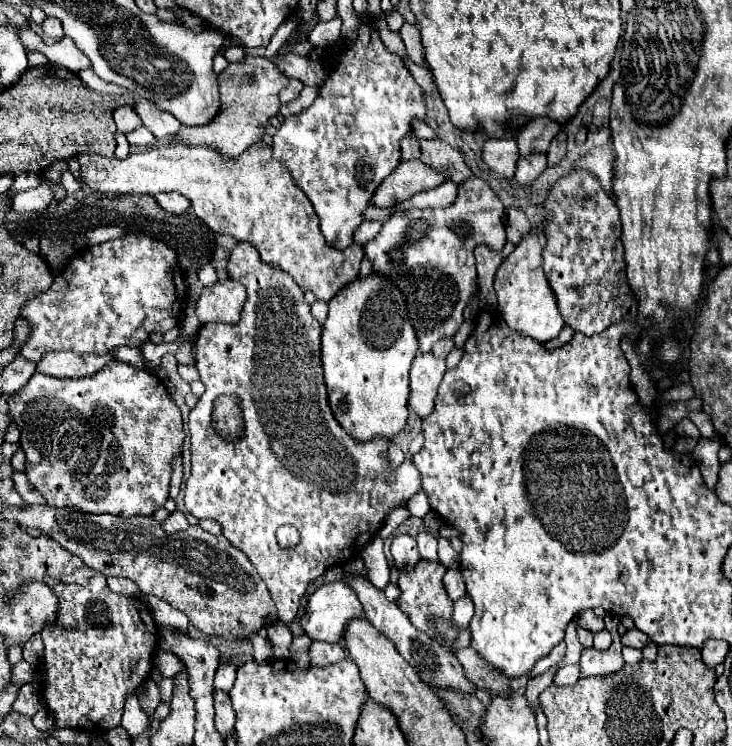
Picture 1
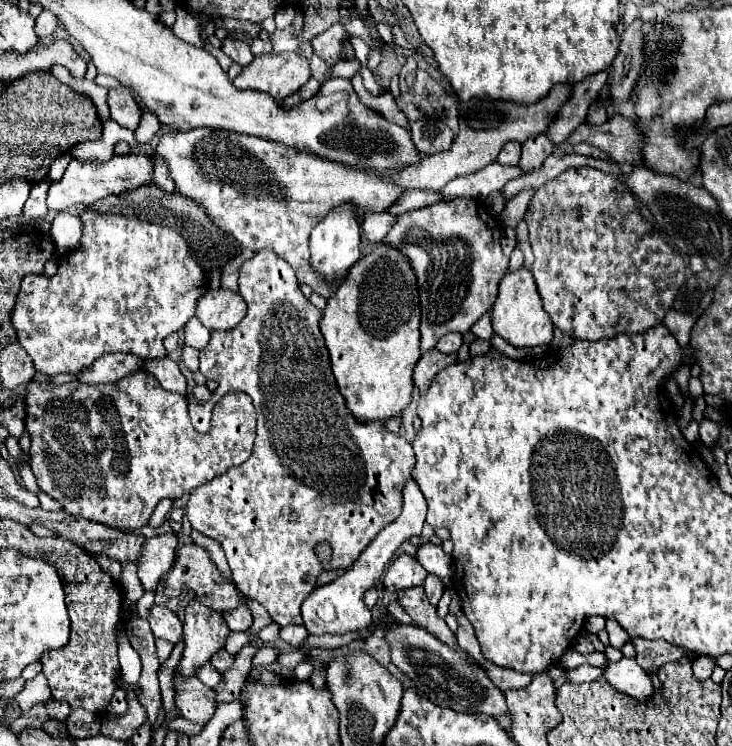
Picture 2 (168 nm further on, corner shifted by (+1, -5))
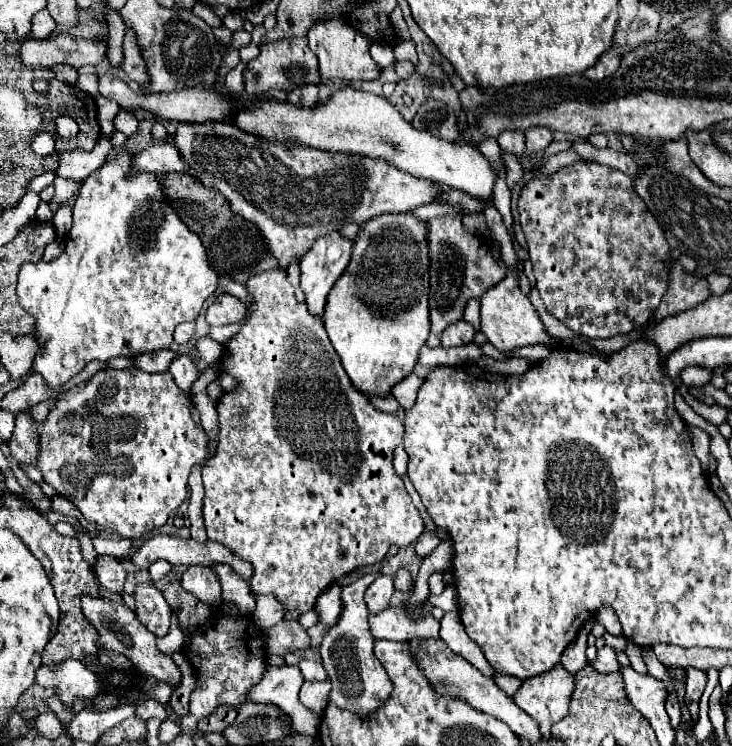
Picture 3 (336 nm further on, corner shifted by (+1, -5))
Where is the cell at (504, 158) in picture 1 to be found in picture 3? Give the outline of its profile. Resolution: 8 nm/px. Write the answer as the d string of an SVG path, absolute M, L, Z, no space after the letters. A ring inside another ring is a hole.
M515 130L515 132L503 132L499 138L497 138L501 150L513 154L513 156L521 156L525 152L525 136L523 132Z

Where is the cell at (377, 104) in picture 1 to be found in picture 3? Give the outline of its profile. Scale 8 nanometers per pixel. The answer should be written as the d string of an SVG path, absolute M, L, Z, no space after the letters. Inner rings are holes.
M331 232L331 234L319 236L313 248L301 260L301 288L307 296L307 306L313 314L319 314L319 316L323 314L323 308L327 304L327 294L331 292L335 282L341 278L343 270L347 268L351 260L351 248L353 248L353 242L349 238L341 236L341 232Z

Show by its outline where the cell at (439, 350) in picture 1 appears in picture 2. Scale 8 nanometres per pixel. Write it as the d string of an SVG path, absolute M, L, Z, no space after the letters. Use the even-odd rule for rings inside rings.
M449 332L443 338L439 338L435 348L441 350L443 354L453 354L453 352L457 352L461 348L461 344L463 344L463 336L459 332Z

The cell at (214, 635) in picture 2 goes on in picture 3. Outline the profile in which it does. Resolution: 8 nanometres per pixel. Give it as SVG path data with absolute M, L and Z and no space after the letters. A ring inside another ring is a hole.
M189 566L181 578L183 590L191 592L197 602L217 608L221 604L221 588L217 576L207 566Z

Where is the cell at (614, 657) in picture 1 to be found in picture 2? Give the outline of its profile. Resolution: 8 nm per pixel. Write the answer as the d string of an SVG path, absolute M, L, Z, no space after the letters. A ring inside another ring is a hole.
M623 656L617 664L609 664L605 668L605 678L613 688L639 702L651 702L653 698L653 682L649 674L633 658Z

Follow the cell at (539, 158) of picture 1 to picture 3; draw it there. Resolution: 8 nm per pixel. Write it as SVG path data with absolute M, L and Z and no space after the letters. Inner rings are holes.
M531 128L525 132L527 154L539 154L553 142L553 132L545 128Z

